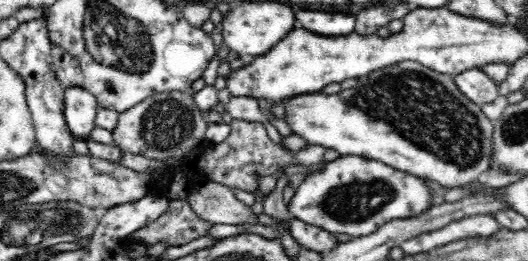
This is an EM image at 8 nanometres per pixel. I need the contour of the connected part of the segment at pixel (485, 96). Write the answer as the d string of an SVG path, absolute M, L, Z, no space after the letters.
M470 69L457 74L454 77L454 83L474 104L488 104L498 97L498 86L494 85L494 82L481 69Z

